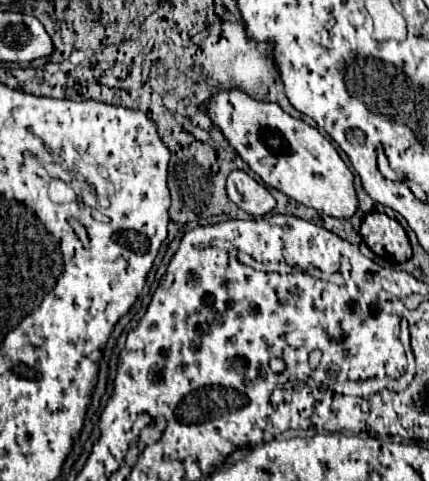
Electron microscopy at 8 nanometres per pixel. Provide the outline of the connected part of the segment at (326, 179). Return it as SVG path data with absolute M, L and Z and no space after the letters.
M238 88L214 92L210 100L200 104L200 112L210 116L212 124L266 186L326 216L350 218L356 212L358 200L352 172L336 148L304 120L292 118L274 102L254 100Z

